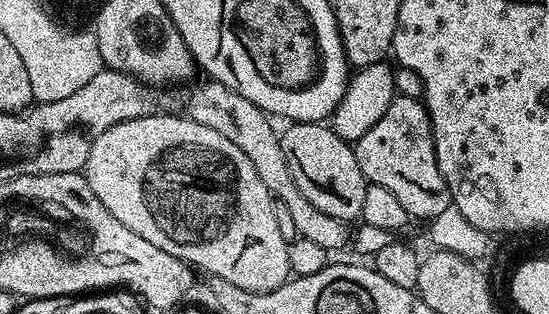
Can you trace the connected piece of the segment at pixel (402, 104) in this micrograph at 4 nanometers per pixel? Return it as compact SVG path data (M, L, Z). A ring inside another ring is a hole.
M395 94L388 109L384 109L384 117L357 139L353 148L367 184L384 185L404 205L407 216L429 221L452 205L450 190L436 161L430 115L421 98Z

